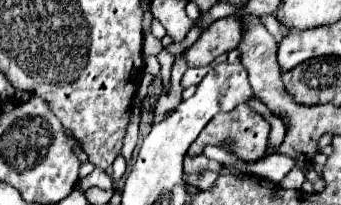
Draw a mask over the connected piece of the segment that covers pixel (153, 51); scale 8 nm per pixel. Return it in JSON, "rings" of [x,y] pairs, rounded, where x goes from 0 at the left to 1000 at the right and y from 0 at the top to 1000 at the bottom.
{"rings":[[[446,161],[422,171],[416,254],[422,273],[460,273],[463,254],[475,244],[481,224],[472,195],[463,195]]]}

